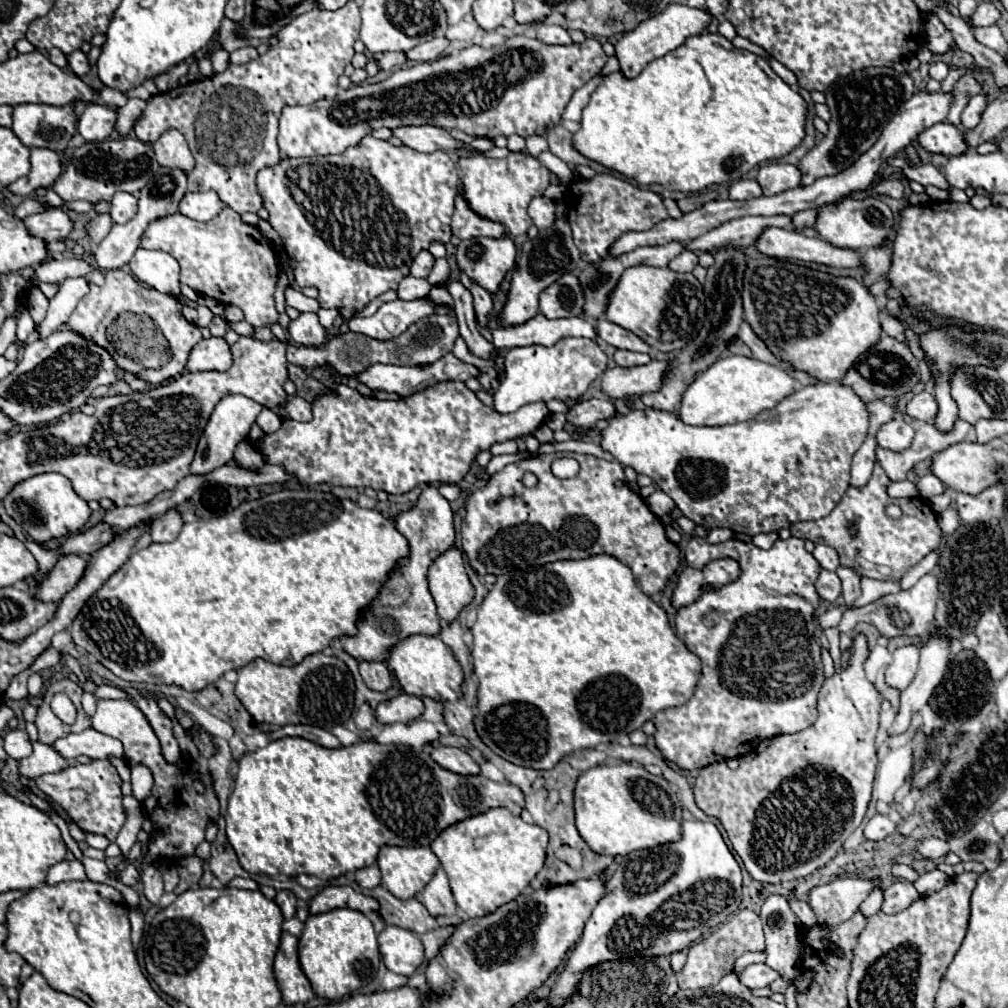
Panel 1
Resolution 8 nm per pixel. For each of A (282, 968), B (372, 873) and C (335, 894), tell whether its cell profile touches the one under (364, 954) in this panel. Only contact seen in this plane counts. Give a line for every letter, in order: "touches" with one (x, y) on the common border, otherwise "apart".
A: touches (301, 968)
B: apart
C: touches (342, 907)

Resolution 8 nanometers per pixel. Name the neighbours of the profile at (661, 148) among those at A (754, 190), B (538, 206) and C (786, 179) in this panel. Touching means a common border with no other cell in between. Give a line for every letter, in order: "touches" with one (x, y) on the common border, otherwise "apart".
A: touches (737, 179)
B: apart
C: touches (767, 161)

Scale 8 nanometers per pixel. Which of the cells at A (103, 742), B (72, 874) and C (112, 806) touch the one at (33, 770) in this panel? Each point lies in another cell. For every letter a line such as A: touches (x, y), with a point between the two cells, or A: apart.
A: touches (60, 754)
B: apart
C: touches (53, 772)

